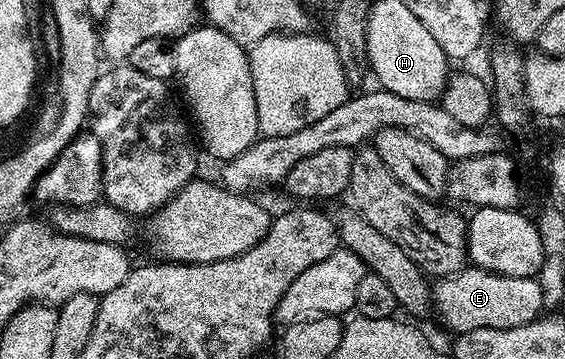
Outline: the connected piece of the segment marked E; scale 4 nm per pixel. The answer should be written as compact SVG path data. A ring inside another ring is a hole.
M469 266L453 276L441 276L431 285L430 304L436 307L440 320L452 331L452 334L469 332L470 330L482 330L493 328L494 330L506 330L517 328L523 324L530 324L545 311L544 287L539 279L530 276L500 276L497 272L488 272L484 268Z

